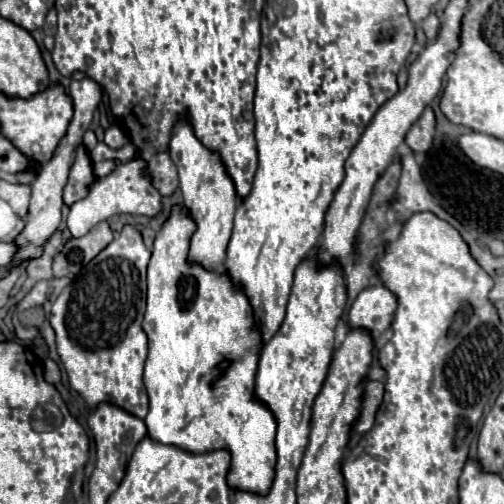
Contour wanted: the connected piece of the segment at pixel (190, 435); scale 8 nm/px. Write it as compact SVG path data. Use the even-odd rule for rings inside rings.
M176 206L154 240L152 258L148 264L146 314L142 322L142 328L148 336L144 386L150 396L150 410L144 422L148 428L148 436L160 444L178 446L194 454L228 448L232 454L232 464L228 472L230 488L266 494L274 480L276 420L272 412L254 398L254 374L258 352L262 350L260 334L254 328L248 298L234 288L228 276L218 276L186 262L194 228L196 224L188 216L188 212ZM222 360L230 362L230 368L224 374L216 370Z

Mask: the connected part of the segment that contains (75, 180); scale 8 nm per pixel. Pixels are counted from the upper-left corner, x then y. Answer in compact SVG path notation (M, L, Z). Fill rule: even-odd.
M80 146L78 152L76 152L74 166L70 170L68 184L64 188L64 202L66 204L74 204L76 200L82 200L88 194L88 186L94 180L96 178L92 174L92 160L88 156L88 150L84 146Z

